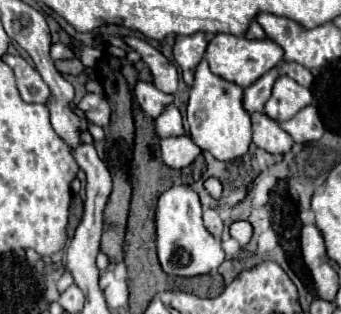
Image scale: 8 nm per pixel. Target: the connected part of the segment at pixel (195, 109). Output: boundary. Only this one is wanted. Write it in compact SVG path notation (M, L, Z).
M202 59L194 73L194 85L190 89L188 125L192 141L202 151L212 153L218 161L232 161L242 157L252 143L252 123L242 101L244 101L244 89L214 75L206 59Z

